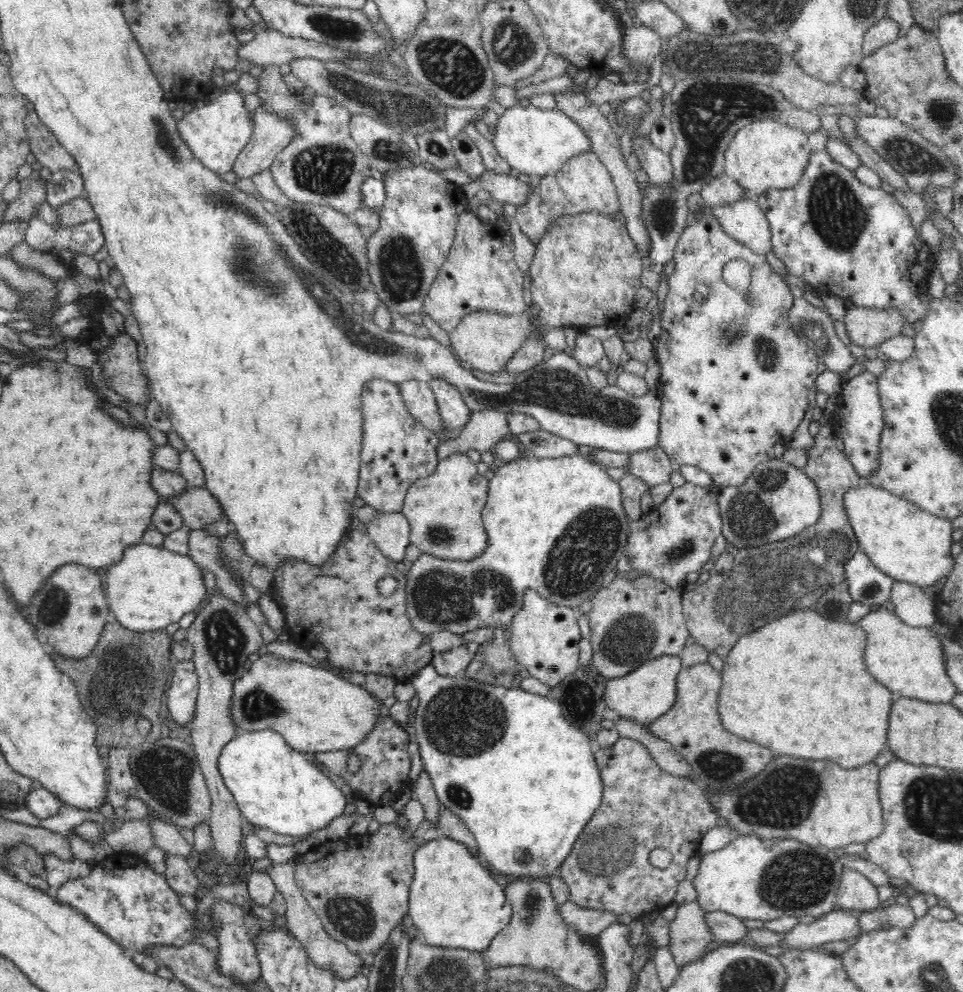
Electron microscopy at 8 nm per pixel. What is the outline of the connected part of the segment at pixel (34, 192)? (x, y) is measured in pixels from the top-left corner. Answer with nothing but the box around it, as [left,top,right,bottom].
[6,177,47,220]

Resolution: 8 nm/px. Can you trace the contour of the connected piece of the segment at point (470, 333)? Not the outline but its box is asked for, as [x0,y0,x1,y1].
[449,310,534,372]

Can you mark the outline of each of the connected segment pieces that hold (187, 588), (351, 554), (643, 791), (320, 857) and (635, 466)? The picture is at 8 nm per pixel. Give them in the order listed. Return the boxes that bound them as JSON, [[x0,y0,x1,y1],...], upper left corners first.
[[104,543,206,632],[273,517,435,678],[582,737,720,910],[295,821,422,953],[627,446,678,487]]

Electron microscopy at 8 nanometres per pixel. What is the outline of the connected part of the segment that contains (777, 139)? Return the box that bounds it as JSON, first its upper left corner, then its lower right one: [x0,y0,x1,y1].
[723,118,812,196]

